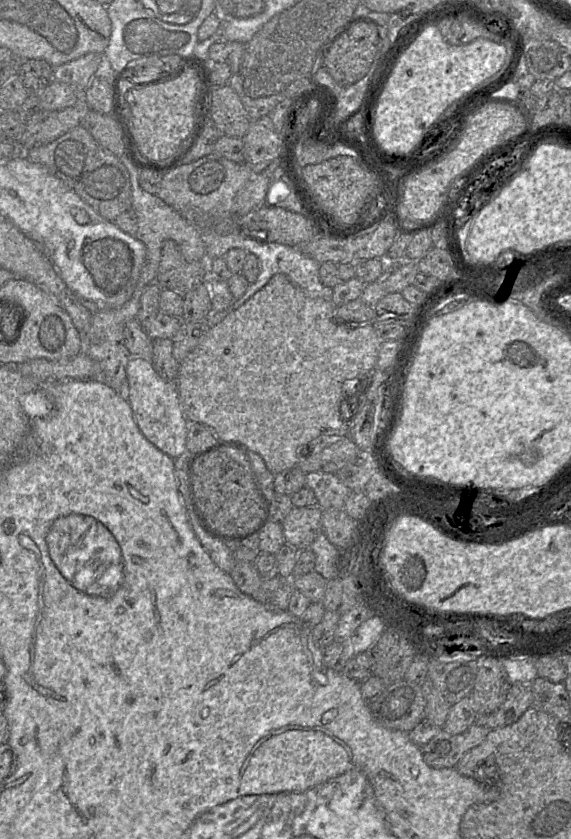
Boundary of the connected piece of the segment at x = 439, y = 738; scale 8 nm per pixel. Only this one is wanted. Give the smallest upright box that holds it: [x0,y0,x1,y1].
[421,725,489,769]

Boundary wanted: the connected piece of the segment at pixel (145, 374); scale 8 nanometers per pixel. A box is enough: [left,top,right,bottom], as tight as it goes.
[126,357,190,459]

